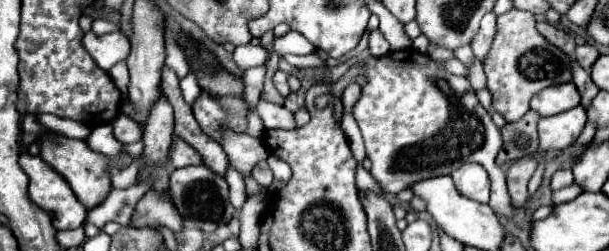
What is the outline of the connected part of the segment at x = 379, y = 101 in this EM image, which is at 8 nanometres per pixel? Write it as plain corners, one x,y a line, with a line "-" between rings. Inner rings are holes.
414,49
394,51
380,59
368,57
362,65
366,83
352,113
364,137
366,157
372,161
370,173
380,187
400,193
426,177
450,175
464,163
480,163
492,181
490,207
498,215
512,217
506,173
494,163
502,145
500,129
478,101
470,81
448,73
438,61

